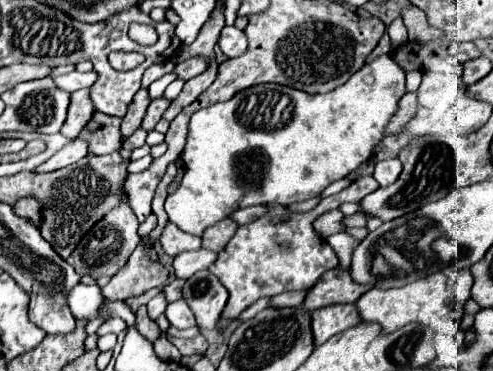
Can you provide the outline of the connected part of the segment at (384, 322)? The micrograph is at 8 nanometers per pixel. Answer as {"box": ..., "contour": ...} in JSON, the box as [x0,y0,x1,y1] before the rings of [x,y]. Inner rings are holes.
{"box":[355,266,473,334],"contour":[[[447,266],[441,272],[419,278],[417,282],[405,284],[401,288],[391,288],[391,290],[371,288],[355,302],[355,306],[363,322],[377,322],[385,334],[395,332],[409,322],[431,326],[435,332],[445,332],[445,330],[455,332],[459,330],[459,322],[463,318],[463,304],[471,296],[471,286],[473,286],[473,276],[469,268],[459,270]],[[455,288],[457,288],[457,310],[455,310]]]}

